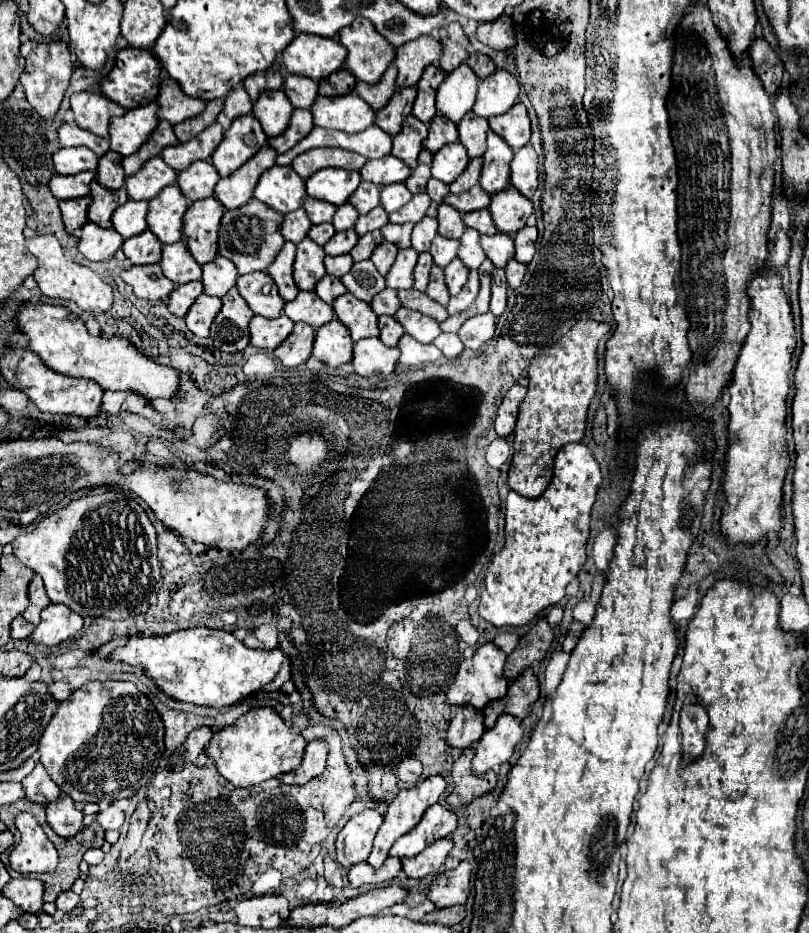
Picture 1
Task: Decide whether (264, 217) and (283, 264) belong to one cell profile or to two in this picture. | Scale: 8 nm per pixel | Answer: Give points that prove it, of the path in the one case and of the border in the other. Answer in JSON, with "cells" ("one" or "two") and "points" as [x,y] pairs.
{"cells":"two","points":[[267,271],[286,241]]}

